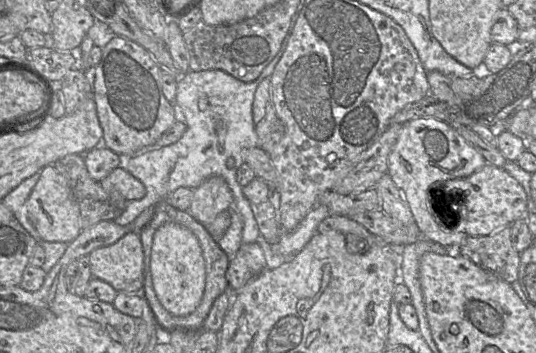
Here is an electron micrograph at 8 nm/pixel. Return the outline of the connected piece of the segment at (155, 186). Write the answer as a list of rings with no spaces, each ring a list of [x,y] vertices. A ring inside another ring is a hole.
[[[290,23],[289,29],[283,39],[281,48],[273,60],[263,69],[260,76],[250,83],[242,82],[230,74],[222,70],[204,70],[204,71],[188,71],[184,76],[177,77],[177,93],[175,104],[181,109],[187,129],[181,139],[174,144],[164,146],[157,150],[148,151],[134,156],[120,156],[120,168],[127,170],[134,177],[140,180],[145,188],[146,195],[140,200],[128,200],[123,212],[114,220],[114,222],[121,226],[128,226],[132,224],[140,214],[149,207],[155,207],[160,202],[165,201],[176,189],[179,187],[188,187],[195,189],[200,186],[205,180],[212,176],[221,176],[228,183],[232,190],[234,208],[243,221],[242,242],[254,243],[259,242],[266,256],[267,269],[276,269],[285,263],[285,260],[280,254],[271,254],[270,246],[263,241],[260,236],[260,231],[251,209],[251,202],[244,196],[243,187],[237,182],[237,170],[245,163],[246,153],[249,149],[258,147],[258,136],[255,130],[252,105],[254,95],[259,84],[269,77],[279,60],[281,59],[288,41],[291,37],[294,23]]]

